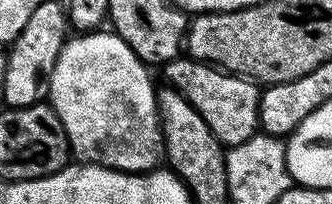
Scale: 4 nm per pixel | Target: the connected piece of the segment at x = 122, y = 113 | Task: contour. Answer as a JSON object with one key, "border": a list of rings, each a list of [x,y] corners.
{"border":[[[85,31],[73,36],[59,51],[55,71],[51,71],[47,82],[48,104],[52,105],[55,115],[59,115],[59,123],[63,123],[72,156],[85,163],[122,169],[125,173],[156,170],[160,166],[157,164],[163,161],[163,142],[161,122],[157,119],[157,89],[145,70],[148,69],[146,62],[140,61],[135,51],[112,31]]]}

